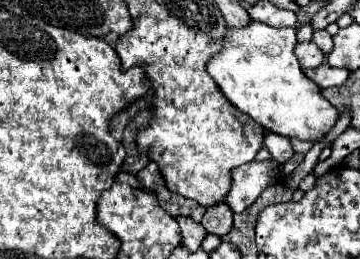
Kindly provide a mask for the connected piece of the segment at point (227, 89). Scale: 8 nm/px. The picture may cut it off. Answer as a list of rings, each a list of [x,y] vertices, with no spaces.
[[[253,20],[243,30],[227,30],[223,50],[209,60],[207,68],[227,100],[259,126],[291,140],[297,138],[317,144],[337,124],[339,112],[321,96],[317,84],[303,74],[293,54],[295,44],[295,28],[273,28]]]

